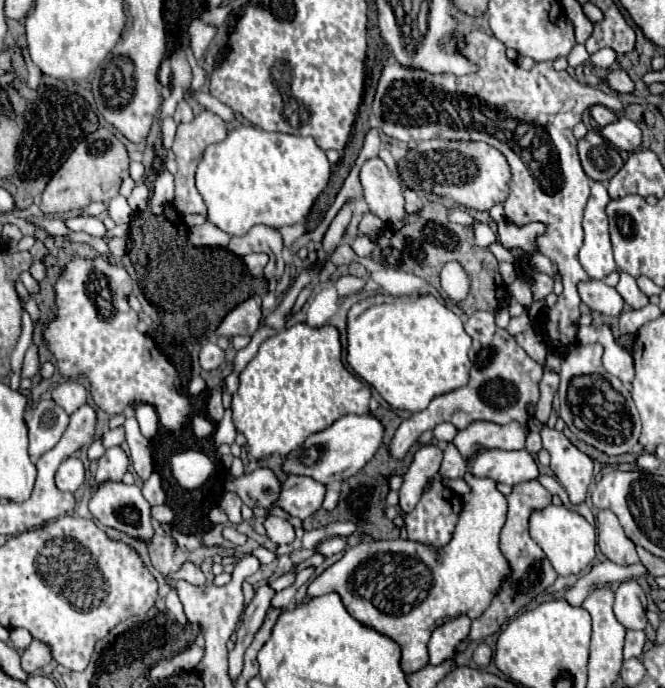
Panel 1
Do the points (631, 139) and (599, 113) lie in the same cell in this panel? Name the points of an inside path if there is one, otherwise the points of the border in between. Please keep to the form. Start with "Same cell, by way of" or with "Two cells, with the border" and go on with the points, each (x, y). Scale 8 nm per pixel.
Two cells, with the border (598, 127), (604, 127), (605, 125), (608, 125), (610, 122), (617, 121), (618, 116)

